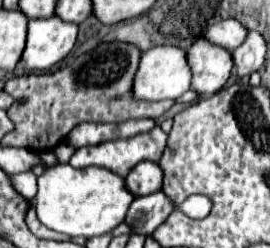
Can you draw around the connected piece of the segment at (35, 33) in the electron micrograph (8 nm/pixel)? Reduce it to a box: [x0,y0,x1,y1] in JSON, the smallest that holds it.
[22,16,78,70]

